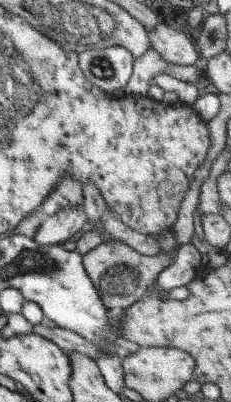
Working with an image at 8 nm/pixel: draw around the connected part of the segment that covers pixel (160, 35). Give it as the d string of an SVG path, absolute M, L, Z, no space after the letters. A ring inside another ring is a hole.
M159 23L155 28L147 28L151 49L156 50L171 64L191 66L197 62L197 51L188 34L179 29Z

